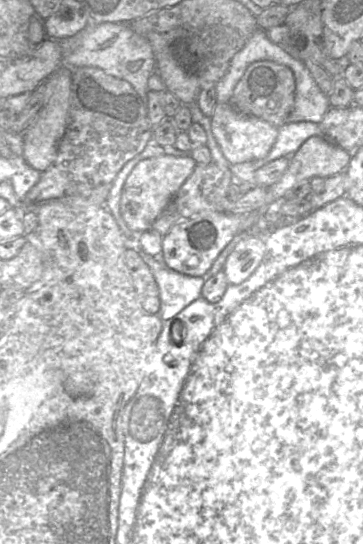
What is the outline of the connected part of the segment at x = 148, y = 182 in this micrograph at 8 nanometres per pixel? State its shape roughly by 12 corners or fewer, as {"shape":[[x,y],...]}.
{"shape":[[191,156],[143,159],[123,185],[120,213],[151,230],[192,174]]}

